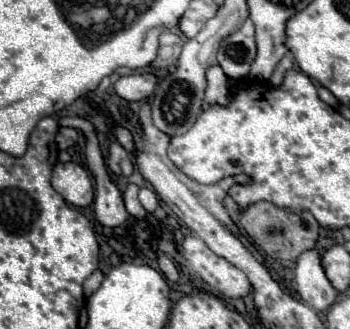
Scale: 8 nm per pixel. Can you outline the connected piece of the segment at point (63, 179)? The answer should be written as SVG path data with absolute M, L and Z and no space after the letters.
M57 163L51 177L53 189L76 208L86 208L93 203L94 187L89 173L77 163Z

